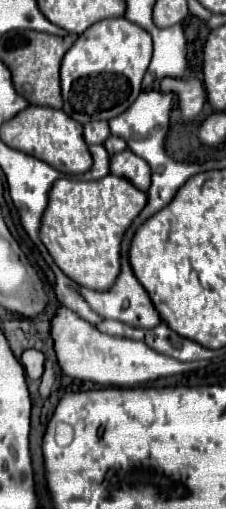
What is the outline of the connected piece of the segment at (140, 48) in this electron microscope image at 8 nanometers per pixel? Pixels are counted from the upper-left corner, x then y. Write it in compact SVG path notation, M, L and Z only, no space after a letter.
M126 17L102 19L90 29L86 29L76 43L68 49L62 61L62 111L76 119L78 123L88 123L94 119L110 121L110 117L94 115L114 115L124 113L140 95L144 73L152 59L152 37L140 25L128 21Z

